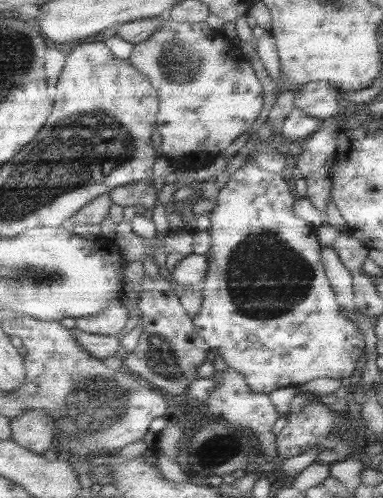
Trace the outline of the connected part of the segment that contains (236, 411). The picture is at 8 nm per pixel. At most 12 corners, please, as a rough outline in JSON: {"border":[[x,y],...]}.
{"border":[[229,366],[208,409],[253,432],[269,461],[280,456],[273,432],[281,413]]}

